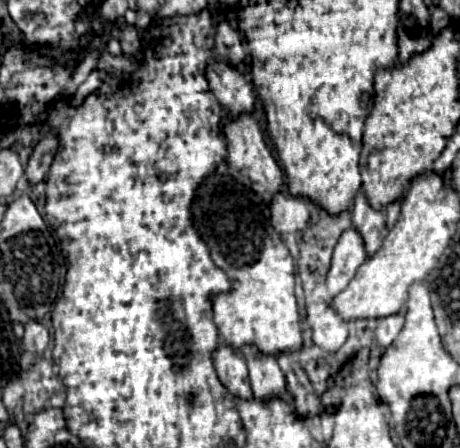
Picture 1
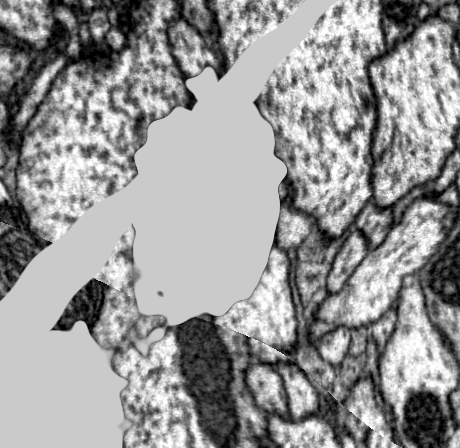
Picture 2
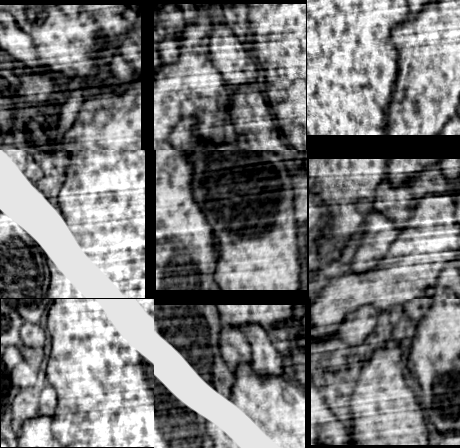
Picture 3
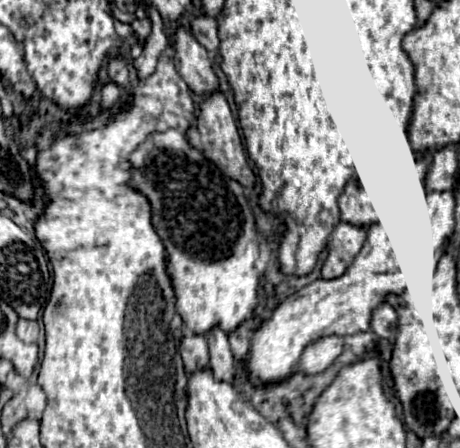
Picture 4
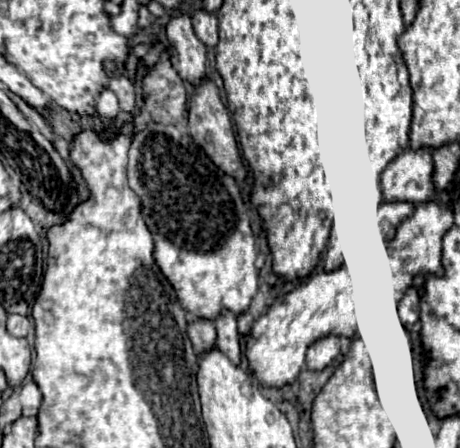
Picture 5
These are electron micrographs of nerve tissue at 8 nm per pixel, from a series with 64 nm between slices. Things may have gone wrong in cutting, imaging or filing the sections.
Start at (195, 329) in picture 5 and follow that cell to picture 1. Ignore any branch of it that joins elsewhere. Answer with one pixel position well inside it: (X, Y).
(234, 374)

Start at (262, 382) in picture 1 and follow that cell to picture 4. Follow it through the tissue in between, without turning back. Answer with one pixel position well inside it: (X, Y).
(221, 362)

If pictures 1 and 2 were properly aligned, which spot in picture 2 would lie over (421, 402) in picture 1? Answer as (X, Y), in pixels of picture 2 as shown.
(417, 404)

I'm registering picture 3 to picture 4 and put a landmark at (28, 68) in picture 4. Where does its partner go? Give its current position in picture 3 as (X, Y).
(40, 57)

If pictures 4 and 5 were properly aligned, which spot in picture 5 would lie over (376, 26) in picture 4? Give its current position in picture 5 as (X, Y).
(371, 32)

